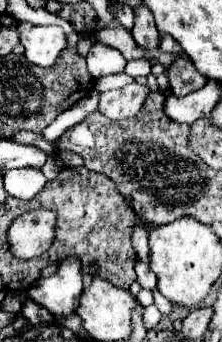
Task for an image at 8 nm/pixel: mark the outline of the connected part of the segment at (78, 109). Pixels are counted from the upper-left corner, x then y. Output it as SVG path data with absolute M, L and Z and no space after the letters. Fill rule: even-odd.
M91 91L89 97L79 99L71 109L63 111L61 115L57 115L57 119L49 127L45 127L45 131L41 133L43 139L55 141L63 131L67 131L69 127L81 123L89 113L93 113L97 109L97 97L99 97L99 93L97 91Z

